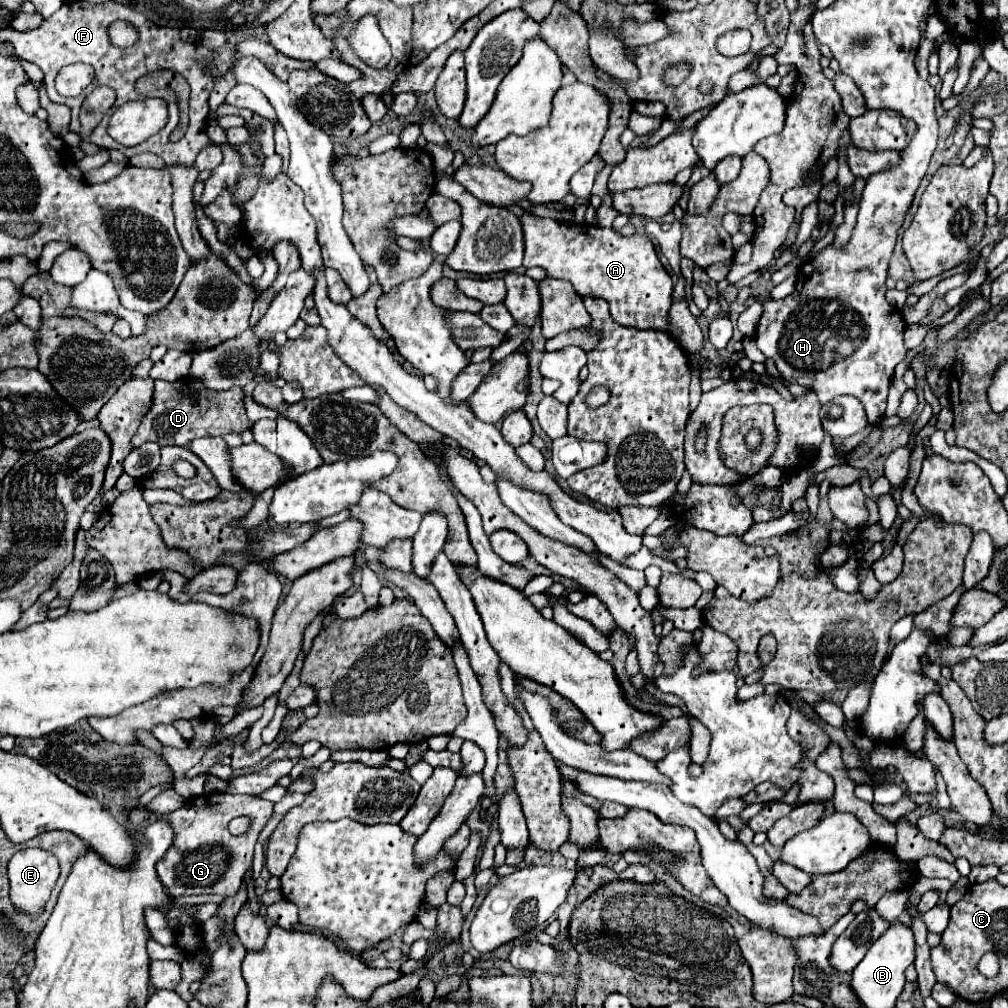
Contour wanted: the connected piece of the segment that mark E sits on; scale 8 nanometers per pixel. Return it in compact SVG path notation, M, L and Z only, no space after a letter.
M24 849L8 863L10 901L16 909L38 917L60 875L58 861L42 849Z

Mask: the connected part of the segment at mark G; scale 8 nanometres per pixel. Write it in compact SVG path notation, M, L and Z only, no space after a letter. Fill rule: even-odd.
M204 793L170 815L158 815L158 819L170 819L176 839L166 857L158 863L158 875L170 897L180 895L204 895L218 893L232 897L252 865L254 843L272 815L272 803L256 795L232 795L232 793ZM234 817L248 817L250 827L246 833L234 837L228 831L228 823Z

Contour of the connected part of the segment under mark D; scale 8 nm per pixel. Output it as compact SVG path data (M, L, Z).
M162 379L154 383L154 405L150 407L150 413L142 419L140 429L132 437L134 447L140 447L146 441L158 443L162 447L164 445L188 447L198 437L216 437L216 435L226 435L230 431L242 433L252 427L242 403L242 395L244 395L242 391L206 389L206 385L200 379L186 379L188 387L180 385L181 381L170 383Z

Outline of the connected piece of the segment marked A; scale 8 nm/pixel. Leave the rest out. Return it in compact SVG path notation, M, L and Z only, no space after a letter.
M524 215L522 227L526 233L526 269L544 267L550 277L570 281L580 297L594 295L606 299L614 321L624 327L668 331L668 309L672 305L674 285L644 231L624 237L614 229L602 229L588 223L576 225L534 215Z

